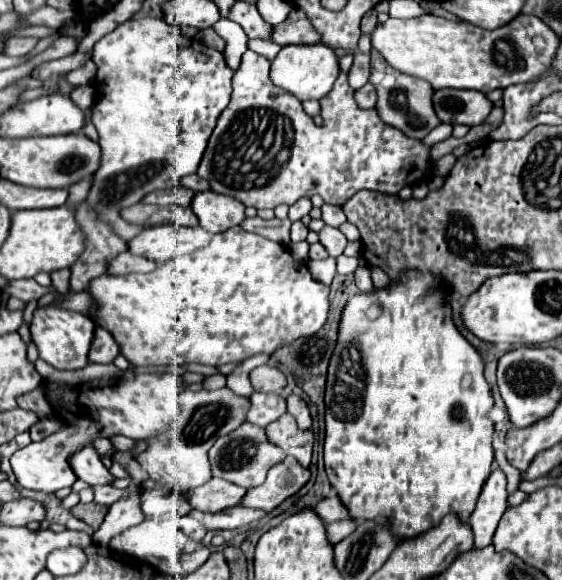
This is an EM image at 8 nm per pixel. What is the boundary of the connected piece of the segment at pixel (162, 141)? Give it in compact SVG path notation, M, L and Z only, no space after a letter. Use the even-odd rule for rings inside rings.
M152 17L128 19L112 33L104 35L94 45L92 61L98 67L98 99L94 103L92 123L96 125L98 143L102 147L102 165L94 173L86 203L92 211L96 211L98 219L110 223L114 233L130 241L134 235L138 235L140 229L124 221L120 217L120 211L124 207L136 205L152 191L174 189L176 185L180 185L182 177L196 173L206 143L216 127L218 115L230 101L230 83L234 71L226 65L220 51L206 47L196 39L188 39L178 31L178 27Z

